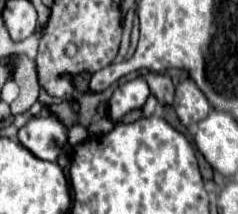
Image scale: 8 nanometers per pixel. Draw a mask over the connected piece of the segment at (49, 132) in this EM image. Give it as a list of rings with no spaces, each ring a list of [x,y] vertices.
[[[38,116],[18,132],[18,138],[34,156],[56,162],[68,144],[68,128],[56,116]]]

